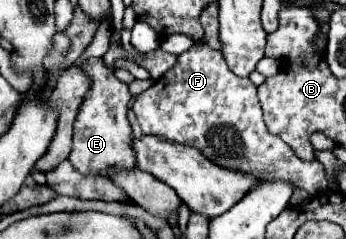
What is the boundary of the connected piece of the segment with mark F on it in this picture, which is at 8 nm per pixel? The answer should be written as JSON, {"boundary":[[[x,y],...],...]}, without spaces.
{"boundary":[[[193,46],[191,50],[177,56],[177,62],[171,70],[165,72],[159,80],[153,82],[149,90],[139,94],[133,102],[133,112],[139,120],[139,126],[145,136],[161,136],[169,142],[187,144],[197,150],[201,150],[209,160],[213,160],[219,166],[225,168],[241,168],[247,172],[253,172],[259,180],[285,180],[291,182],[295,188],[301,188],[311,197],[325,192],[329,188],[329,180],[325,174],[323,164],[318,160],[305,162],[295,156],[295,152],[277,136],[269,134],[263,122],[261,104],[257,100],[257,88],[249,78],[235,76],[227,62],[223,60],[223,54],[219,50],[211,50],[209,46]]]}

